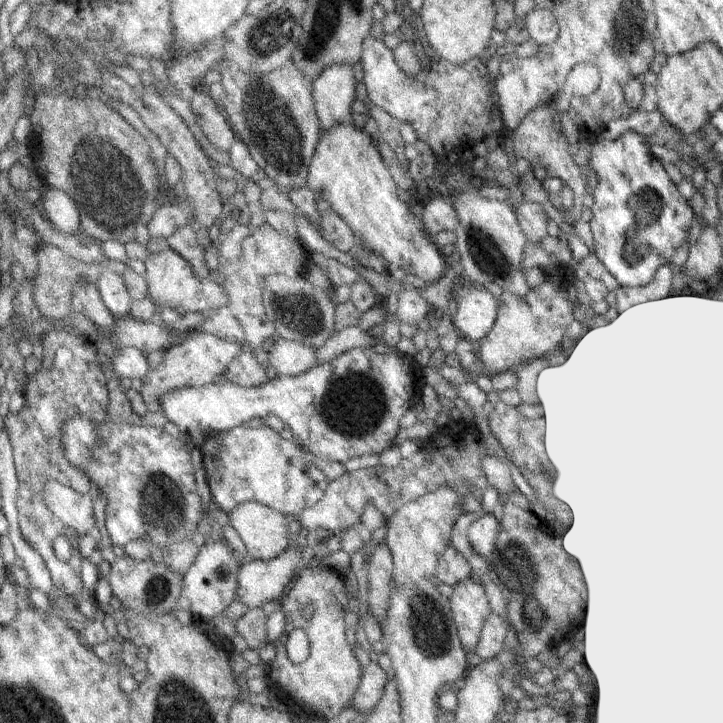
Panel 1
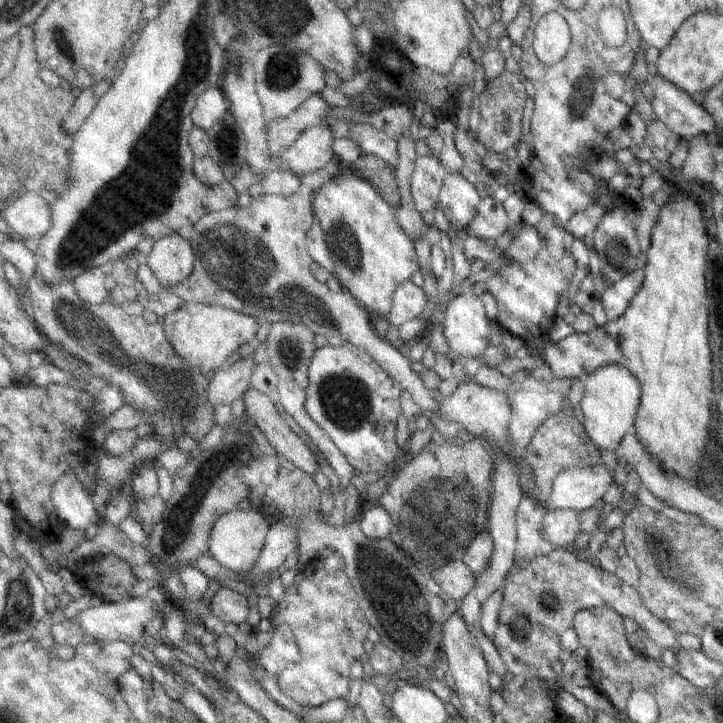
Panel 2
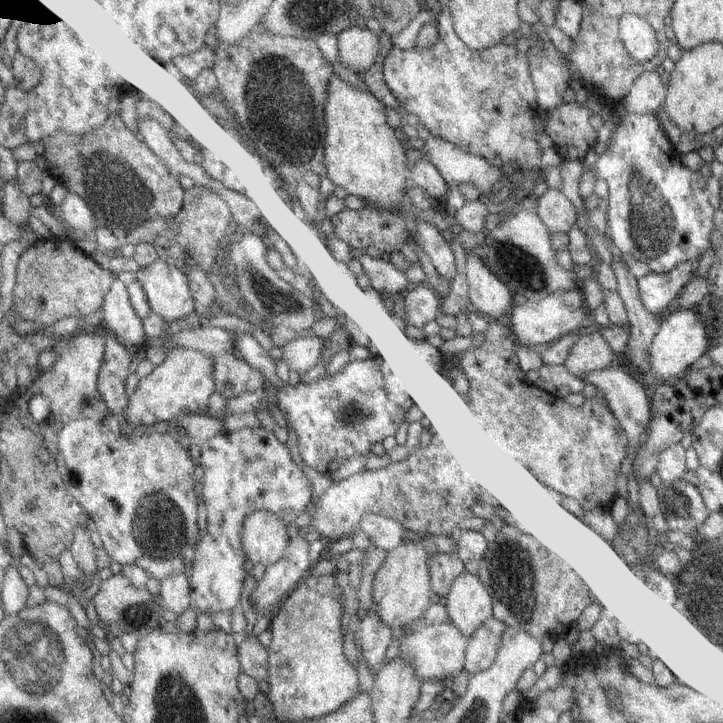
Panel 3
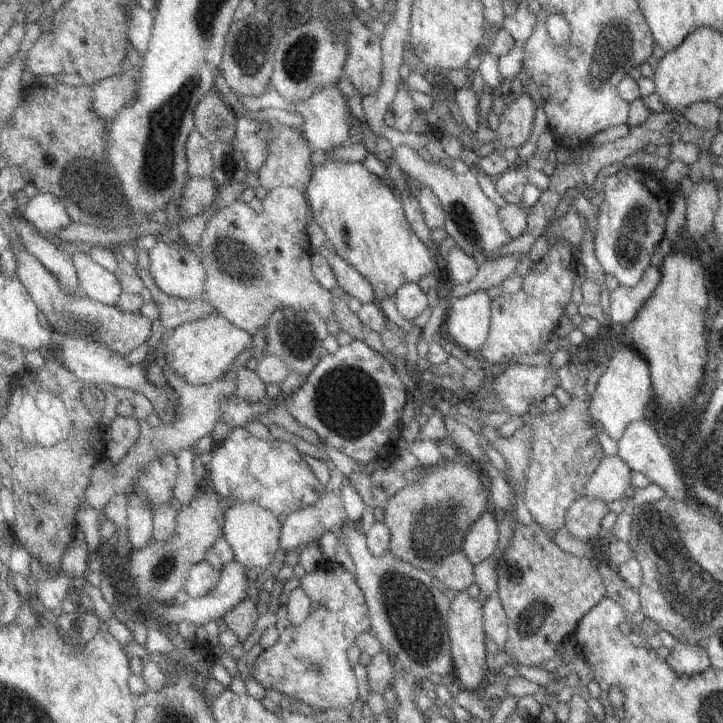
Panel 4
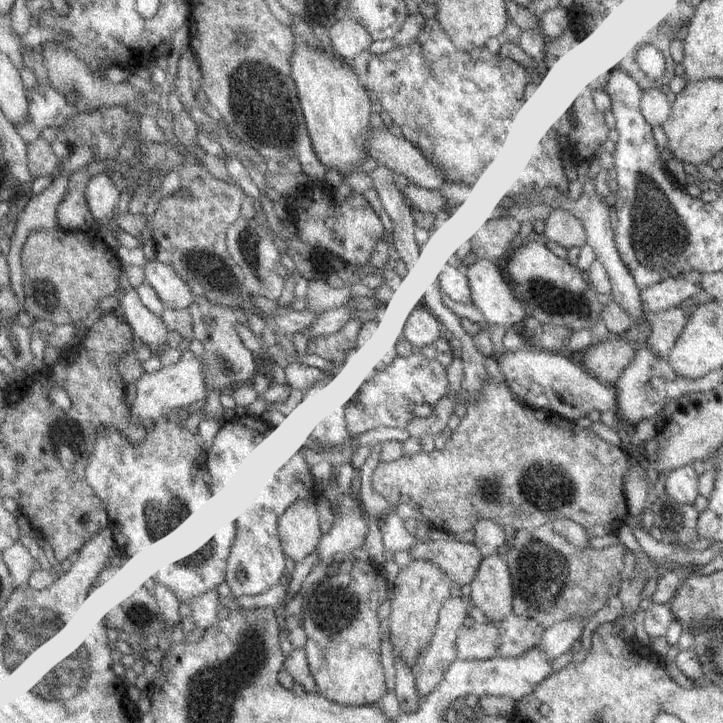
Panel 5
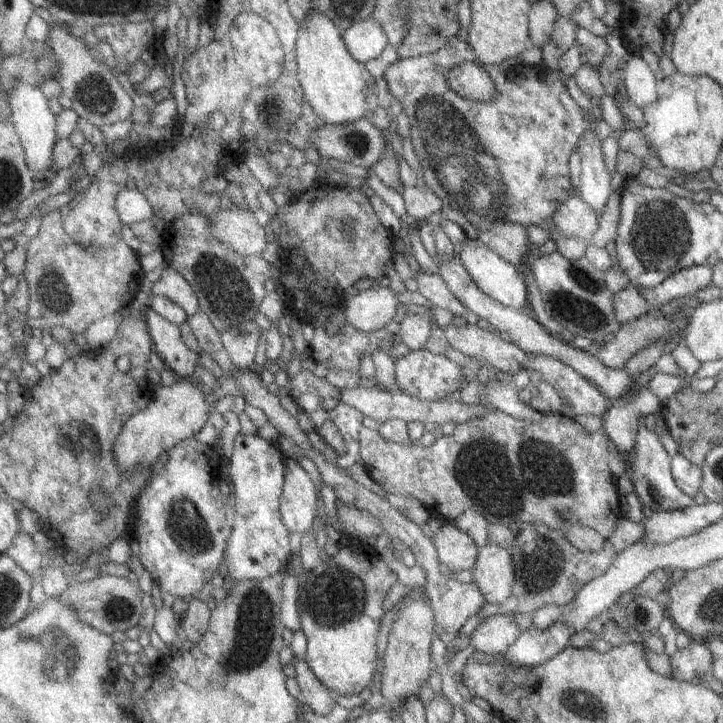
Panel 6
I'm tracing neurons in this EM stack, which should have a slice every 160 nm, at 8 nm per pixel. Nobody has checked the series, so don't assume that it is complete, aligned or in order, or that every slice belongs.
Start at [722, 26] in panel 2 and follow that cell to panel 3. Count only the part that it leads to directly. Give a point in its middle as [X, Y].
[702, 90]

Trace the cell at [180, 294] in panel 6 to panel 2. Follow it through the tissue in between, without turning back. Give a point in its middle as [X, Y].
[172, 261]

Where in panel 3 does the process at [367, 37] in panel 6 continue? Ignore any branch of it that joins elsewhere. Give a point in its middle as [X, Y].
[358, 48]

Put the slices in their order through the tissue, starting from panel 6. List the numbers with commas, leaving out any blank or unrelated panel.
6, 5, 3, 1, 4, 2

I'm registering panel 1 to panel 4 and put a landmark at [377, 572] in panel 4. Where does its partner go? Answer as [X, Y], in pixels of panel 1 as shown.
[377, 572]

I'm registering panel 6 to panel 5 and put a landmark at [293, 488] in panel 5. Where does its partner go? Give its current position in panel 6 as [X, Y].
[282, 478]

